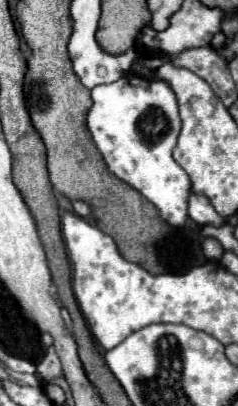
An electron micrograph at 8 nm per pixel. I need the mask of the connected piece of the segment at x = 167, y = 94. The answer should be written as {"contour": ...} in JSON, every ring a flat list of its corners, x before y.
{"contour":[[123,75,115,83,91,89,91,99,93,107,87,115,87,127,109,171,151,201,167,223,181,227,187,219,187,189,191,183,173,159,181,131,175,93,165,81]]}

